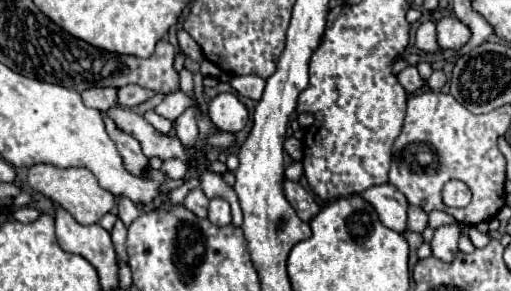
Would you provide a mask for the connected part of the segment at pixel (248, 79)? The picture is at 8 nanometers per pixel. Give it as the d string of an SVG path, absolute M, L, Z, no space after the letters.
M235 75L235 77L231 77L231 85L239 95L259 101L263 95L263 89L265 89L265 79L257 77L257 75L239 75L239 77Z

